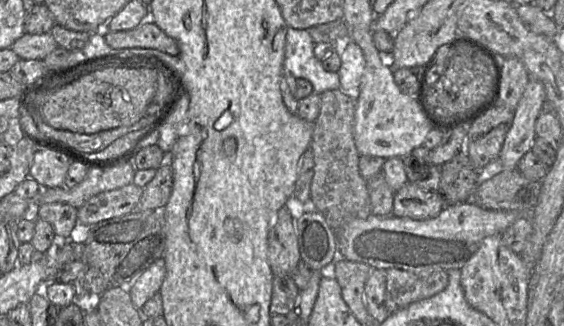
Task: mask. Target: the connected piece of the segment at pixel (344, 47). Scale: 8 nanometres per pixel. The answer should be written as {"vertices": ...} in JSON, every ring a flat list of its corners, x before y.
{"vertices":[[351,37,337,39,333,43,341,59,341,67,337,72,340,78,340,90,349,97,357,99,365,69,363,52]]}

